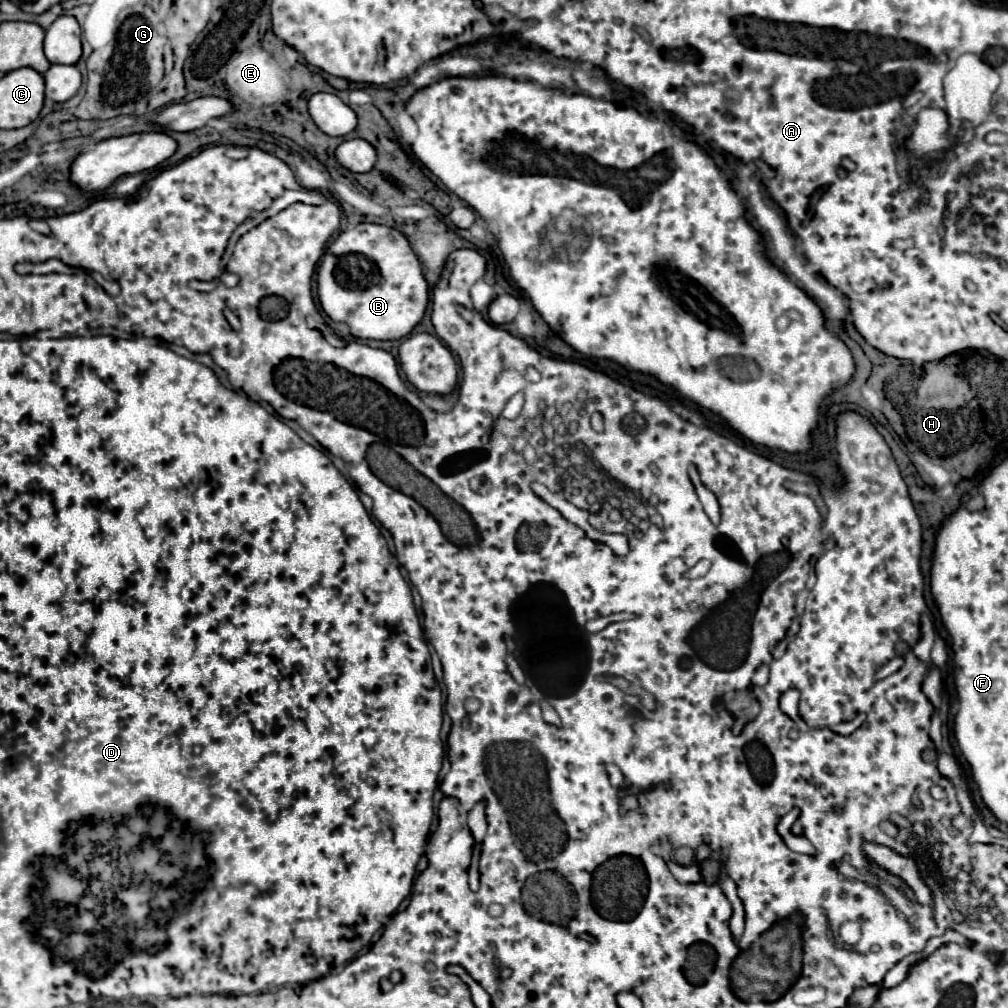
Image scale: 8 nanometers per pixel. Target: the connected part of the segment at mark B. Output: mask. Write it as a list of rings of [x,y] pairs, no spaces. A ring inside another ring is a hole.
[[[375,223],[341,231],[329,245],[317,269],[317,295],[327,317],[345,323],[357,339],[403,339],[423,319],[429,303],[429,287],[409,241]]]

